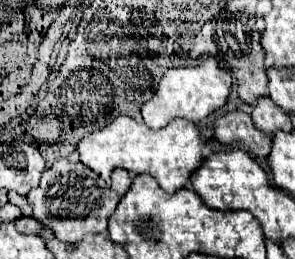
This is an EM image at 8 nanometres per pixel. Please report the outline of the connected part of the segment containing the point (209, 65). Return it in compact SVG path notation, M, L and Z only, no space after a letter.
M208 60L200 66L188 66L188 68L168 68L162 78L160 86L154 92L154 96L142 104L140 112L144 118L144 124L148 128L160 128L166 126L172 118L186 118L190 122L200 122L208 114L212 114L216 108L224 106L232 86L232 76L226 68L220 68L216 62Z

